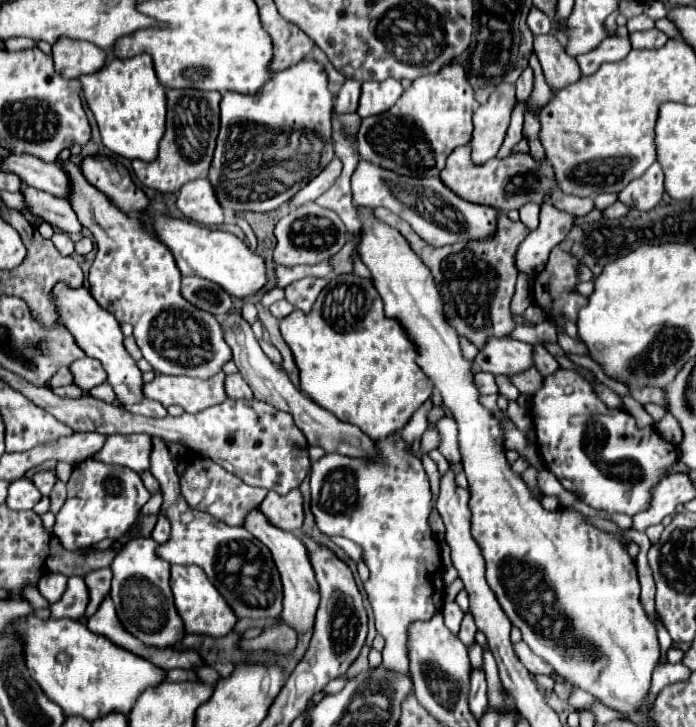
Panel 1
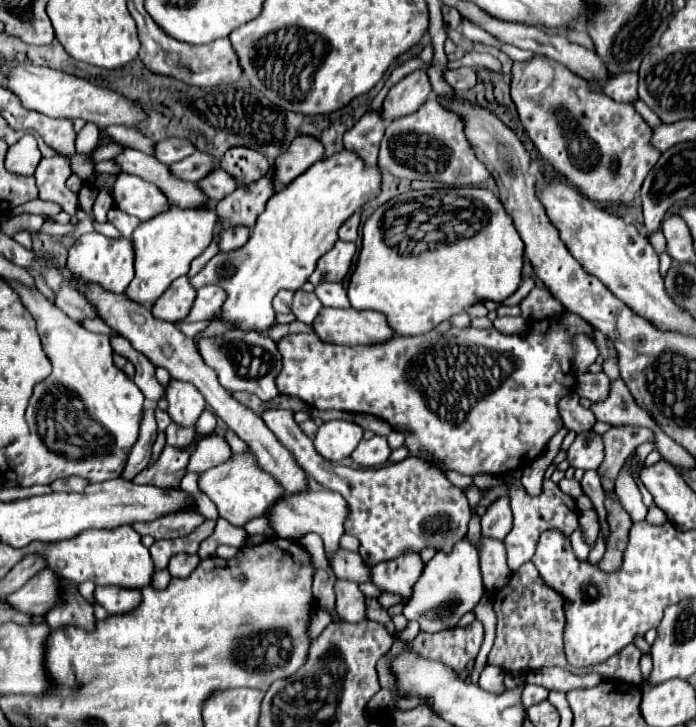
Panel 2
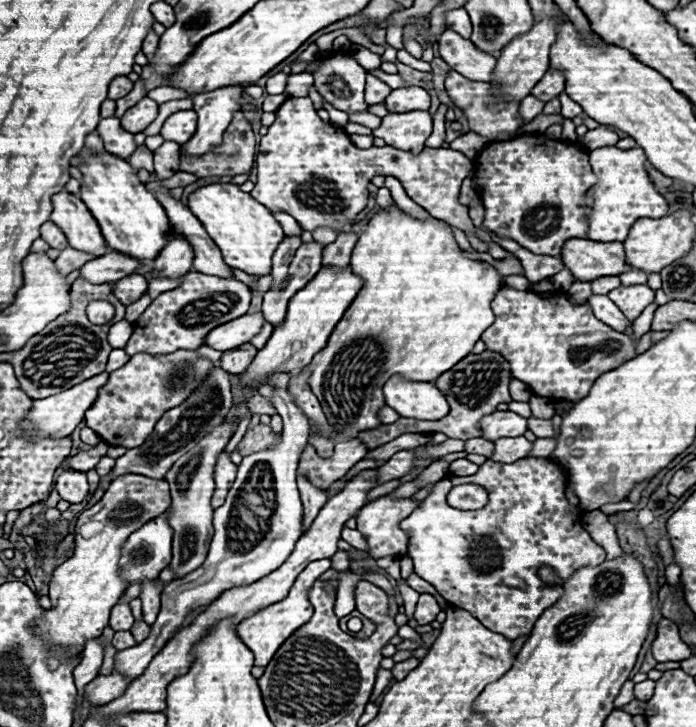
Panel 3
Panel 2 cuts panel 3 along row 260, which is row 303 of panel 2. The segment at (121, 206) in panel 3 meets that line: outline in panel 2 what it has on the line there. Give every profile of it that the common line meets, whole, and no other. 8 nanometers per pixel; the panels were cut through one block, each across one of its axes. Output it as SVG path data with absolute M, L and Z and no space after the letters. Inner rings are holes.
M170 206L170 210L148 222L142 222L132 234L136 252L136 276L126 290L128 298L140 304L156 302L176 278L188 274L190 262L210 246L214 240L216 222L218 216L210 206L206 206L206 210L178 210L178 206Z

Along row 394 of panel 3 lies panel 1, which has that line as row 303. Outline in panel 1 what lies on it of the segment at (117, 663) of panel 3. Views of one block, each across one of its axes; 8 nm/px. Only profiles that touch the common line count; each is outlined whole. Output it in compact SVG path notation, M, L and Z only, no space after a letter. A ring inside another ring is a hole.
M280 300L280 302L276 302L276 304L270 306L270 312L272 312L278 320L282 320L282 318L286 318L290 312L294 312L294 306L292 306L288 300Z

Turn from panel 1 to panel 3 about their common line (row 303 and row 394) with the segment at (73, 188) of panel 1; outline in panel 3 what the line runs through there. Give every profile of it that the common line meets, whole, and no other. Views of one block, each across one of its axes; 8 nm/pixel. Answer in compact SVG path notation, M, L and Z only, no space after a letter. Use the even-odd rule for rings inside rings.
M176 350L162 356L134 354L122 368L114 370L108 382L98 390L94 406L86 410L86 426L110 446L142 446L162 414L184 402L190 392L200 386L210 368L212 362L202 360L194 350Z

